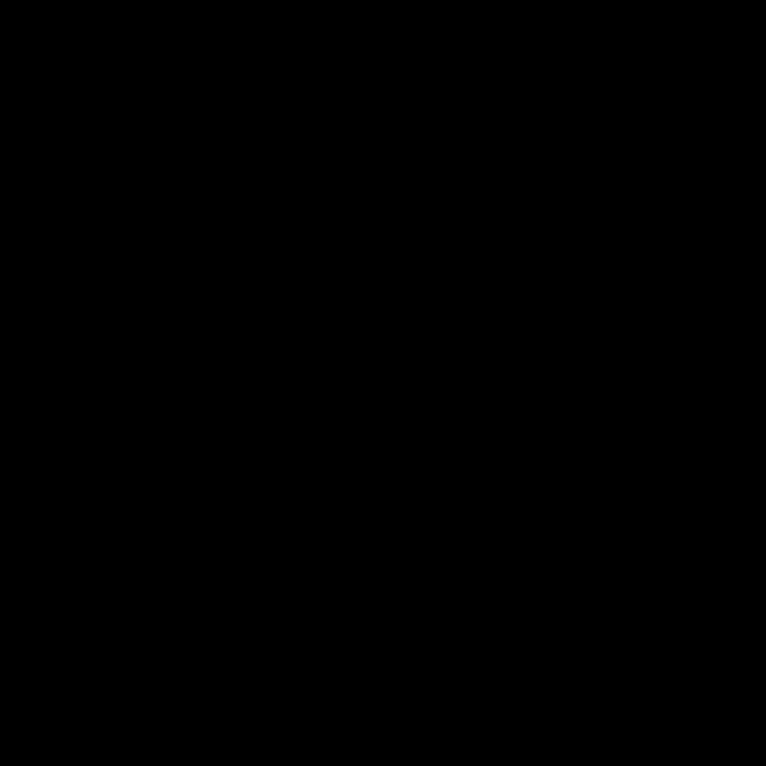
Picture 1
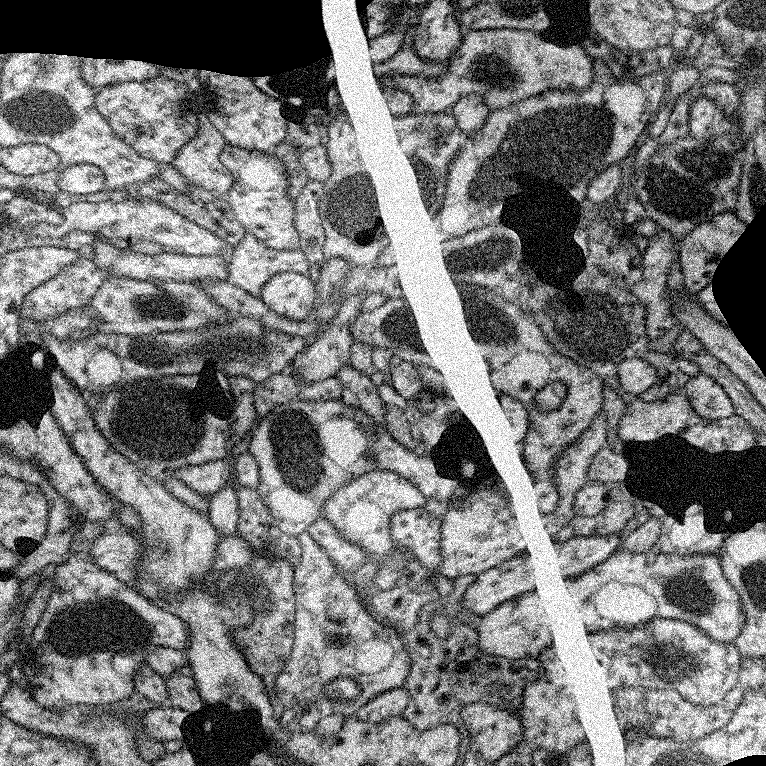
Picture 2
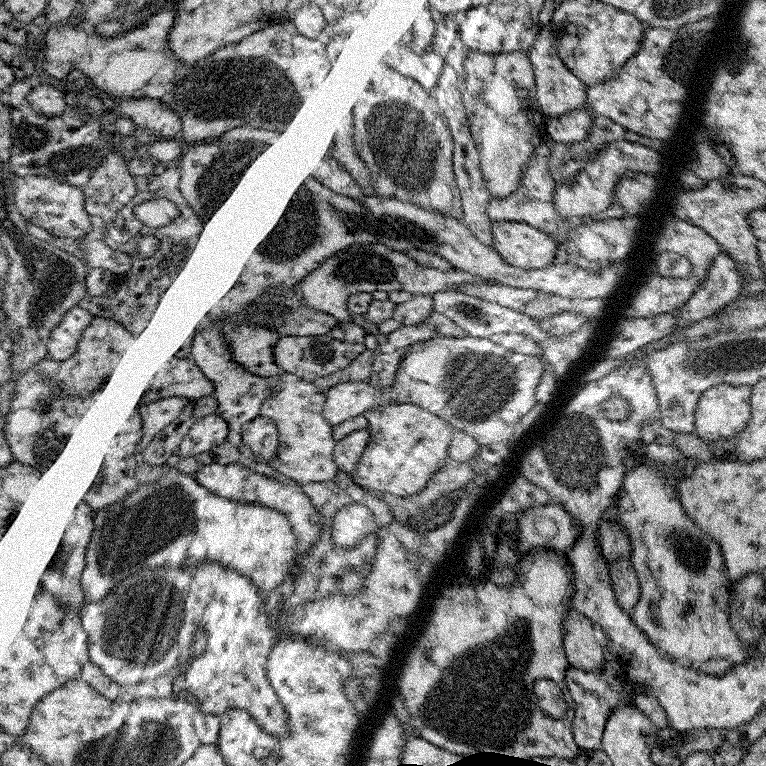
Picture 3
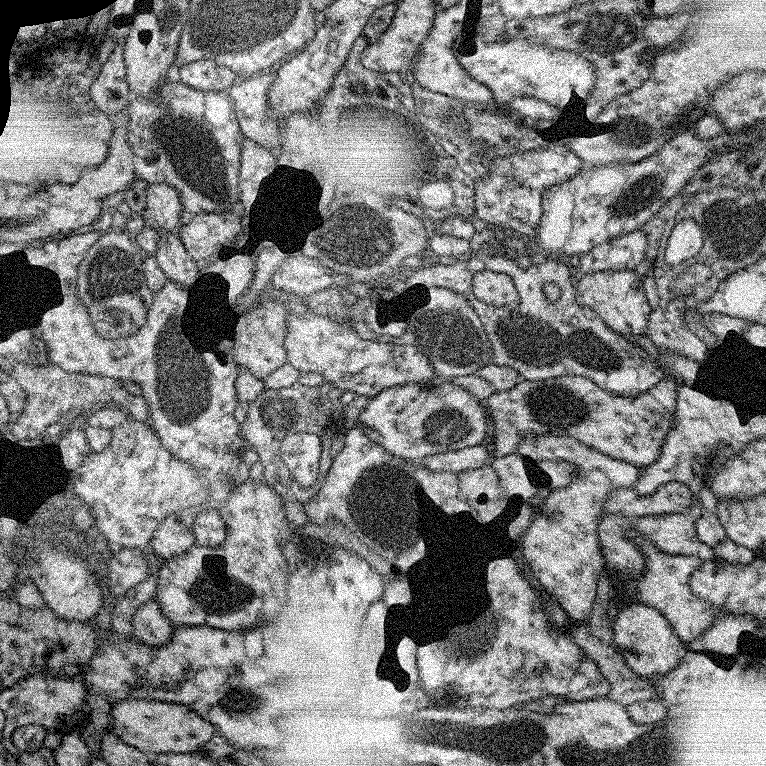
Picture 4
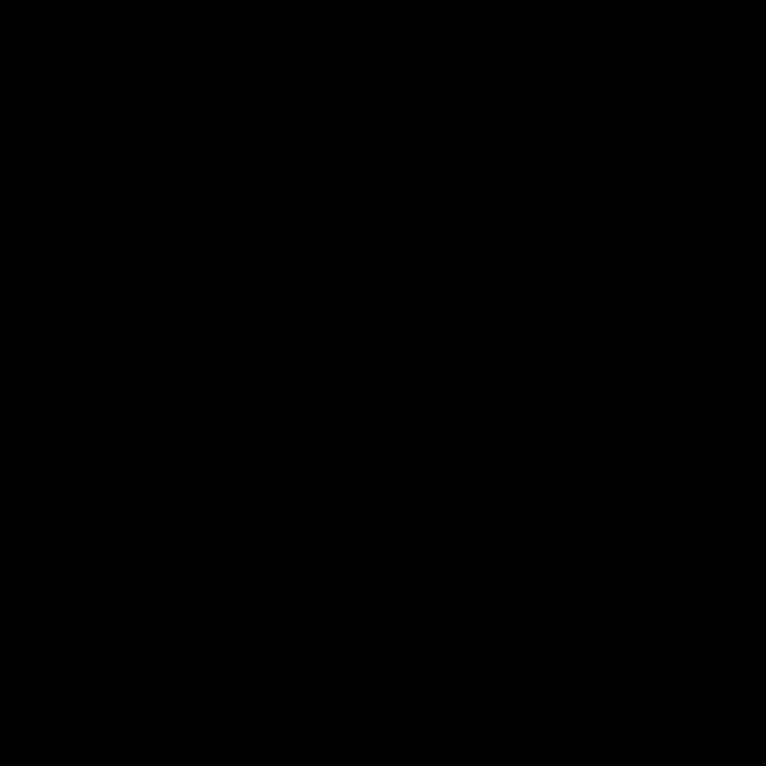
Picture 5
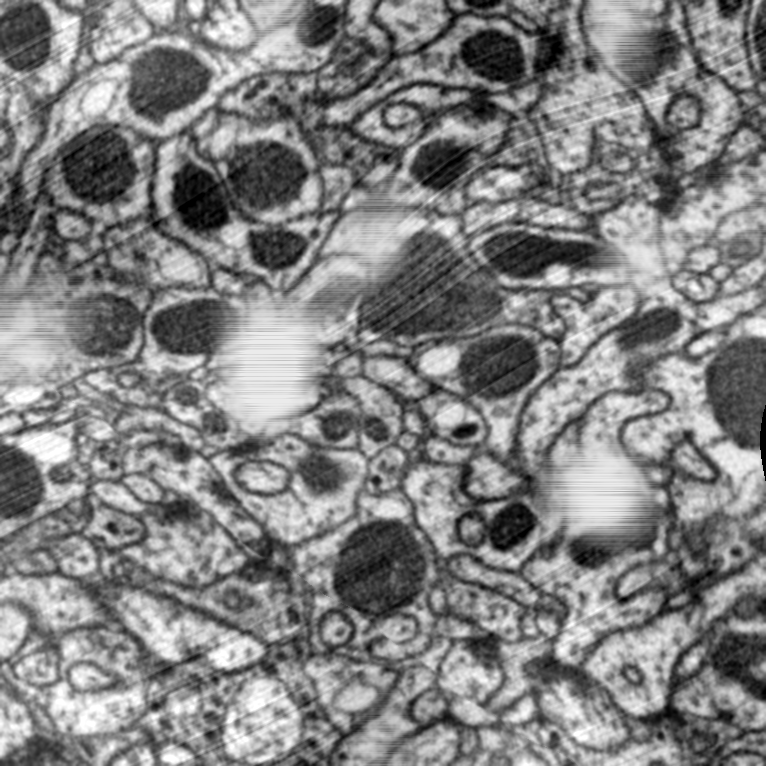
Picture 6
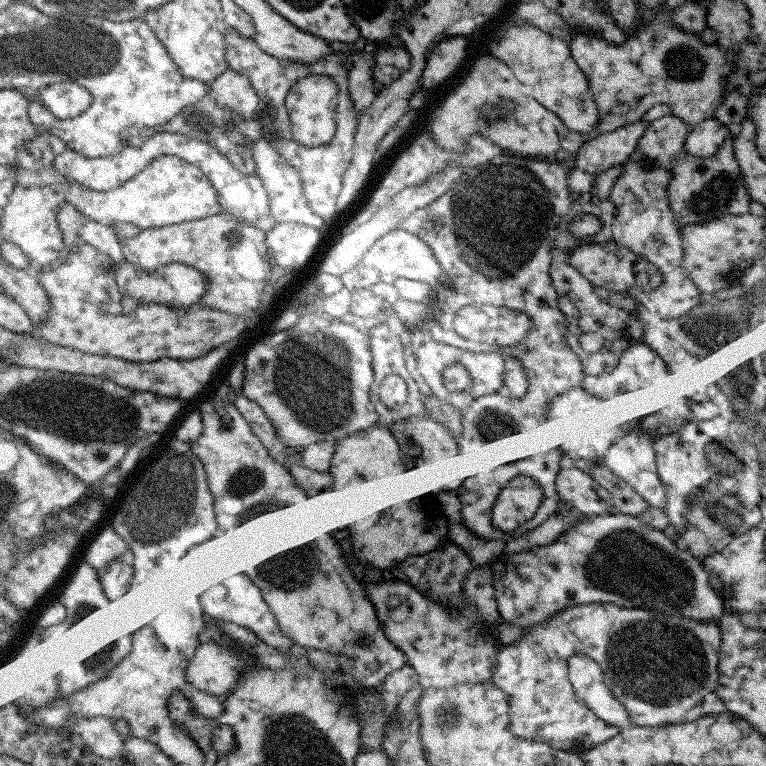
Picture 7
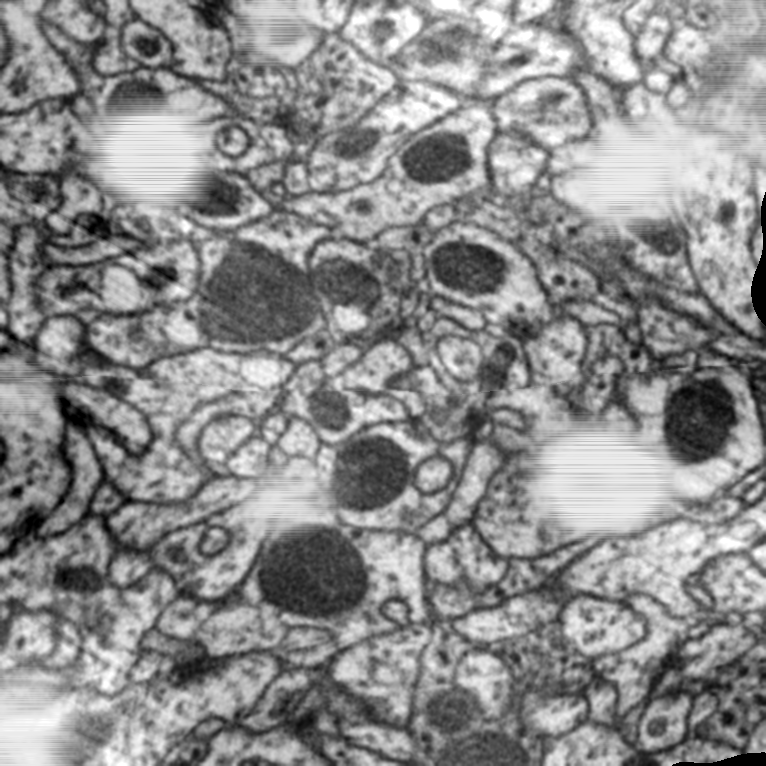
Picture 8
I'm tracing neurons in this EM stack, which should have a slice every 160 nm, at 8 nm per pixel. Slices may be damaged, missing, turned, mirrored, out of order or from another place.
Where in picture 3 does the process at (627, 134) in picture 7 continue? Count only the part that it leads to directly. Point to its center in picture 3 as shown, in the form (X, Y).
(150, 114)

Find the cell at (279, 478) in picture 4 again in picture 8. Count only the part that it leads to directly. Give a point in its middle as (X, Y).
(504, 375)

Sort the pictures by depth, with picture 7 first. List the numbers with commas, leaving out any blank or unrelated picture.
7, 3, 2, 6, 8, 4

